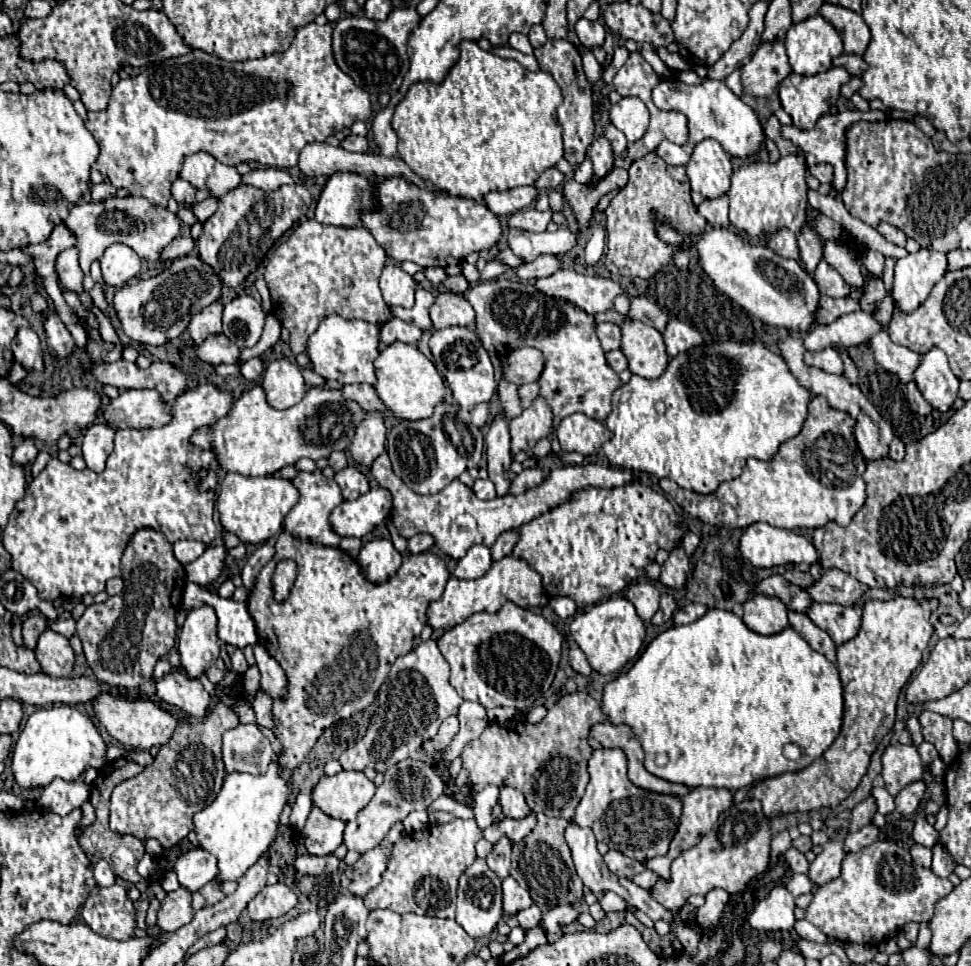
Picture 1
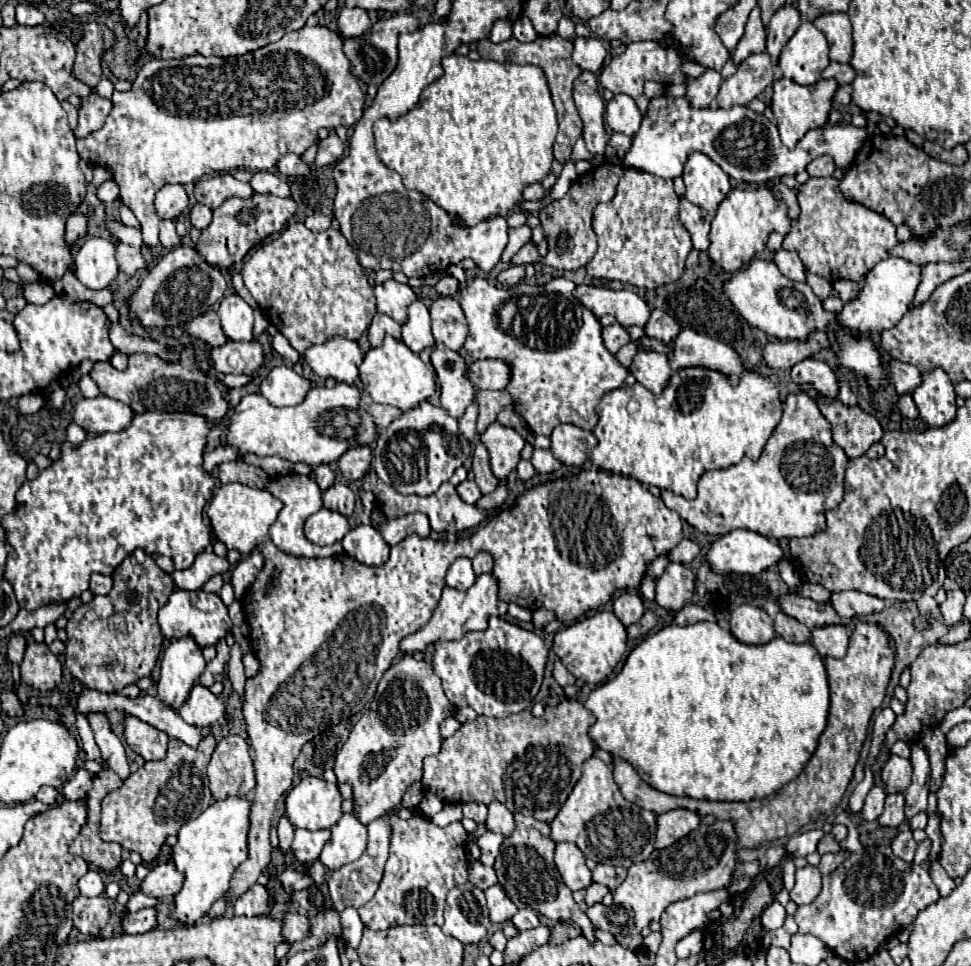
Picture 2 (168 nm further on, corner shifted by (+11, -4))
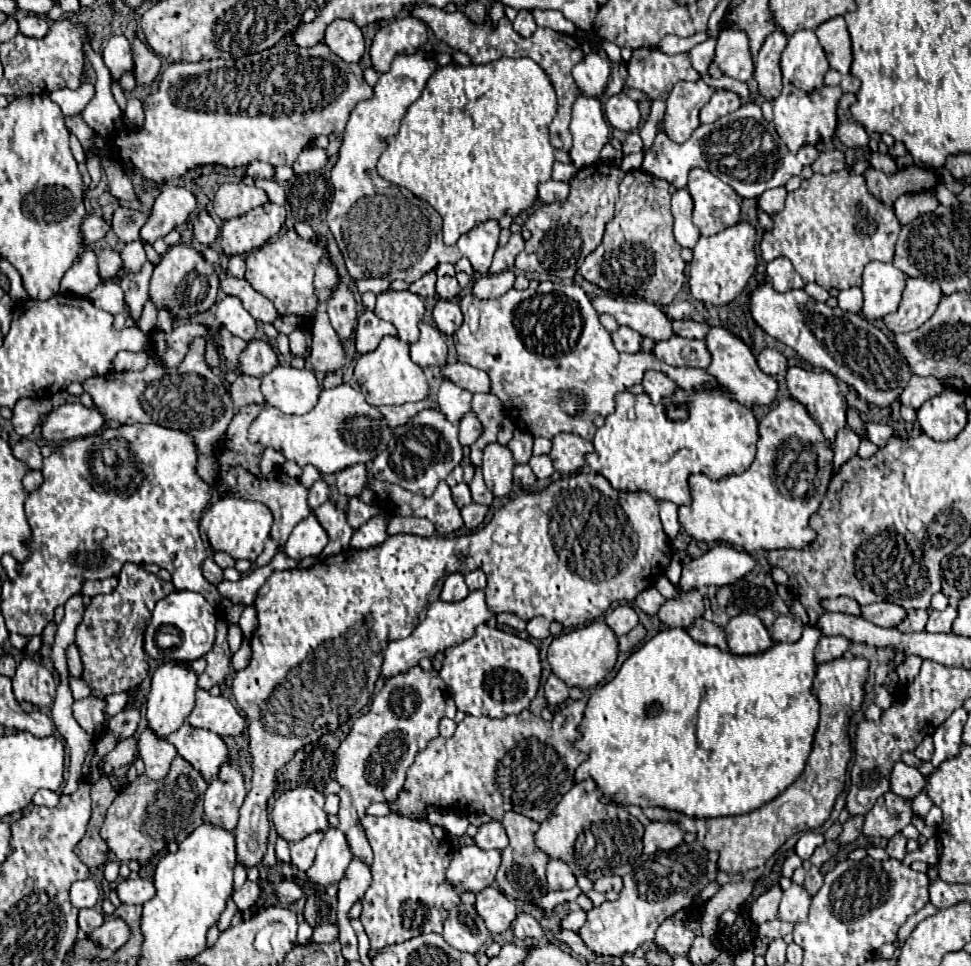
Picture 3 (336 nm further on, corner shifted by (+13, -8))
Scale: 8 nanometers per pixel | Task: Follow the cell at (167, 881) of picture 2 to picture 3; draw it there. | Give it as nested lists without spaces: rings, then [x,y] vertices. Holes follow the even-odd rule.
[[[138,878],[138,880],[124,880],[118,888],[118,898],[124,904],[144,904],[156,894],[156,886],[152,878]]]

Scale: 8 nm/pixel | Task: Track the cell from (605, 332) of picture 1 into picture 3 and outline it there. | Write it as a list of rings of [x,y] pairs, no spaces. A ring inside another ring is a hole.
[[[620,326],[616,332],[612,332],[612,342],[618,352],[628,352],[628,354],[638,352],[640,340],[642,340],[642,336],[638,332],[630,330],[628,326]]]

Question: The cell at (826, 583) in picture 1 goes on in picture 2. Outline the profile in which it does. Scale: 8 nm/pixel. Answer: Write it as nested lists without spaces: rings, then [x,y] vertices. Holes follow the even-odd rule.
[[[846,590],[846,592],[832,594],[830,604],[840,614],[840,618],[844,618],[844,622],[856,616],[862,616],[862,614],[882,612],[886,608],[886,602],[882,598],[876,598],[876,596],[858,592],[858,590]]]

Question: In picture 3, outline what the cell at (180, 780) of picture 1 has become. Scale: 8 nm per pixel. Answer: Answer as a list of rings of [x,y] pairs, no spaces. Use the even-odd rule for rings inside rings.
[[[176,756],[166,778],[154,782],[142,774],[120,790],[106,812],[100,836],[122,862],[138,860],[140,864],[148,864],[150,858],[166,848],[170,840],[180,842],[204,822],[202,798],[206,788],[208,782],[202,778],[202,774],[182,756]]]

